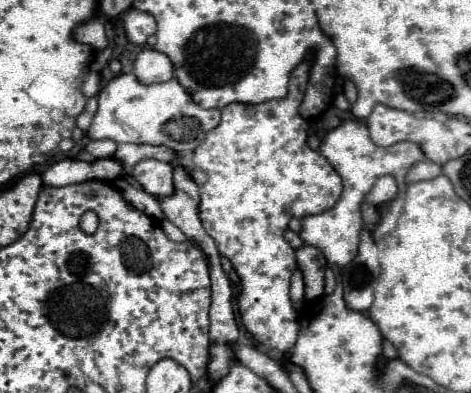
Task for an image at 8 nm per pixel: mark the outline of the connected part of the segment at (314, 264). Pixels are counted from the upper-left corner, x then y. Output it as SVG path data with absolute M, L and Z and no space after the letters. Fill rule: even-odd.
M302 246L296 250L298 268L304 274L306 284L306 300L316 300L324 294L324 270L326 270L326 258L324 254L314 246Z

